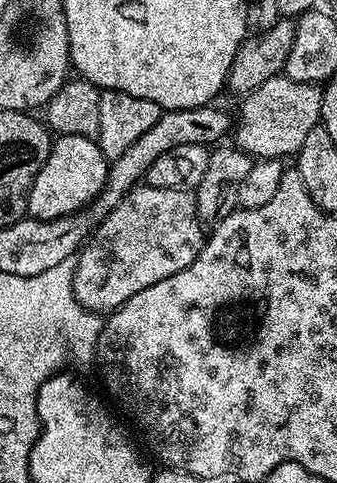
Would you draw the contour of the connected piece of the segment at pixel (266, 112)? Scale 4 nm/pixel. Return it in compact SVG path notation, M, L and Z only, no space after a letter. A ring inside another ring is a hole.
M278 75L267 79L255 91L244 94L241 114L235 117L235 144L254 159L292 158L303 147L303 139L316 125L321 124L321 89L314 83L299 83L295 79Z

